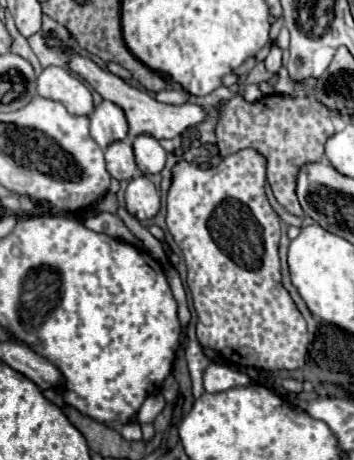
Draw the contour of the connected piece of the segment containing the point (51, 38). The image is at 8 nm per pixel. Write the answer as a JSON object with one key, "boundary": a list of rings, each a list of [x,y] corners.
{"boundary":[[[53,31],[45,33],[45,45],[47,45],[49,49],[65,51],[65,53],[67,53],[67,65],[69,65],[69,69],[71,69],[75,75],[79,75],[81,79],[85,79],[103,99],[113,101],[115,105],[119,105],[119,107],[125,111],[127,121],[129,121],[129,137],[137,137],[137,135],[141,135],[141,133],[147,133],[147,135],[151,135],[151,137],[155,137],[155,139],[159,139],[159,141],[161,141],[161,139],[173,139],[173,137],[181,135],[187,127],[195,127],[195,125],[199,125],[199,123],[203,123],[203,121],[207,119],[207,111],[205,111],[203,107],[195,105],[195,103],[185,103],[185,105],[179,105],[179,107],[159,103],[159,101],[157,101],[153,95],[149,95],[147,91],[127,85],[127,83],[125,83],[123,79],[119,79],[117,75],[113,75],[113,73],[101,69],[99,65],[95,65],[89,57],[83,57],[83,55],[79,55],[79,53],[67,51],[65,43],[63,43]]]}

